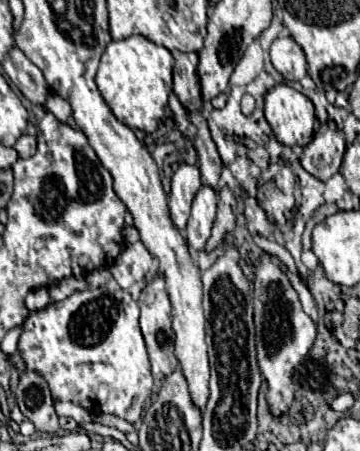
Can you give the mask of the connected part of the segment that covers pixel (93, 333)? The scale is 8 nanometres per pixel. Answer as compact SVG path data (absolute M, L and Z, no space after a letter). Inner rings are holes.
M115 280L31 312L23 322L17 352L27 370L47 380L55 400L69 400L91 414L115 414L135 424L145 400L153 394L149 356L139 330L139 306Z

